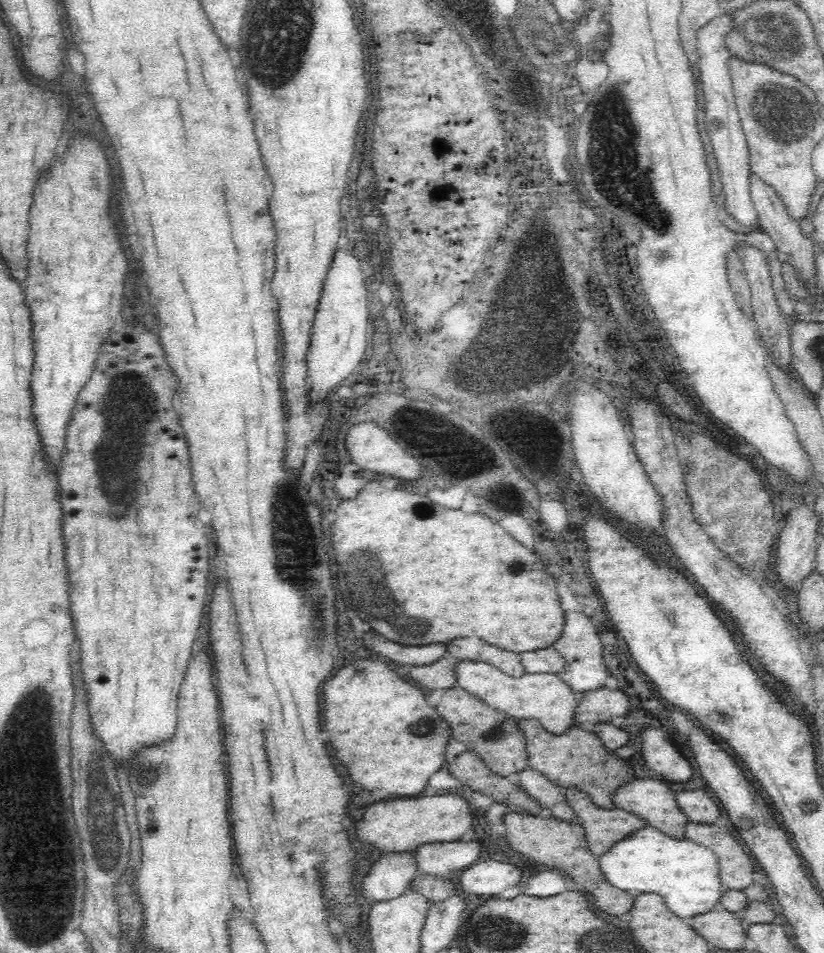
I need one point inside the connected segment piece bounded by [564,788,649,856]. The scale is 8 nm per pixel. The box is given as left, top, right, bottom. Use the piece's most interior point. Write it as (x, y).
(604, 828)

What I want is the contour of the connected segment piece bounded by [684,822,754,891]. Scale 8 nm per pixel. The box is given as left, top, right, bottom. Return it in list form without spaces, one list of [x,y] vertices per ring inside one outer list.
[[[686,824],[686,839],[714,849],[720,859],[720,877],[725,890],[743,891],[754,884],[754,858],[746,854],[742,844],[732,836],[724,825]]]

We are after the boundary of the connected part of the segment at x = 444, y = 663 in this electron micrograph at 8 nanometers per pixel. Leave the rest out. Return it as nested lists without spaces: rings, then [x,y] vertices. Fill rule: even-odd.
[[[440,658],[425,666],[414,666],[410,671],[410,678],[429,690],[449,689],[457,686],[457,666],[448,658]]]

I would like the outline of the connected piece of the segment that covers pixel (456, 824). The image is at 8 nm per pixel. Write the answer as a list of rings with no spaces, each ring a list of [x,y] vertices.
[[[460,791],[440,792],[433,796],[404,796],[394,800],[380,800],[366,808],[355,828],[355,836],[378,848],[382,854],[413,851],[424,843],[459,841],[472,829],[473,805]]]

